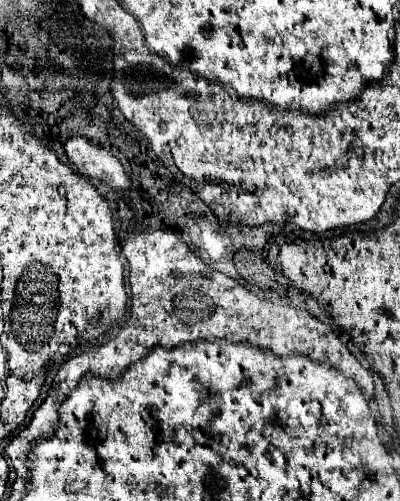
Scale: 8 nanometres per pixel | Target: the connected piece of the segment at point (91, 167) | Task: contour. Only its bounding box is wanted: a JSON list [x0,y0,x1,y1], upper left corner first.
[65,134,129,188]

